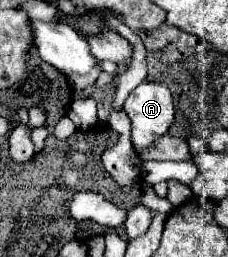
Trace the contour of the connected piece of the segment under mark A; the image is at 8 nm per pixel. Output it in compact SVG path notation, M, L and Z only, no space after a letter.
M142 82L126 98L124 110L132 120L132 146L136 152L166 134L174 120L172 94L162 82Z

